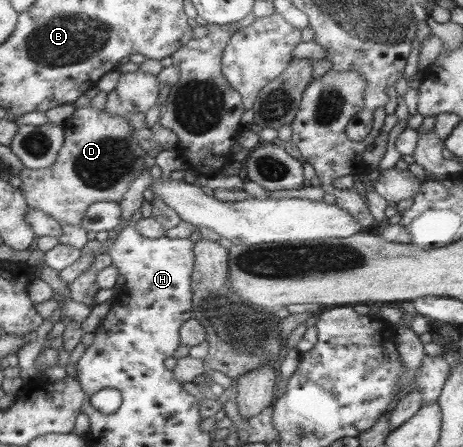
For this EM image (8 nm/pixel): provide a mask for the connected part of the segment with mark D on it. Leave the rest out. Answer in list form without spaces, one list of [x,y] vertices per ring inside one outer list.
[[[92,106],[75,109],[74,113],[63,122],[64,138],[61,148],[57,152],[56,161],[43,169],[29,169],[23,167],[18,178],[21,180],[21,187],[17,187],[28,207],[39,209],[47,213],[61,226],[62,235],[57,238],[58,244],[69,245],[74,249],[81,250],[88,242],[86,231],[81,227],[83,212],[89,204],[96,201],[121,201],[131,180],[145,170],[144,164],[145,149],[134,139],[133,125],[123,118],[121,110],[114,115],[105,113],[104,110],[92,109]]]

